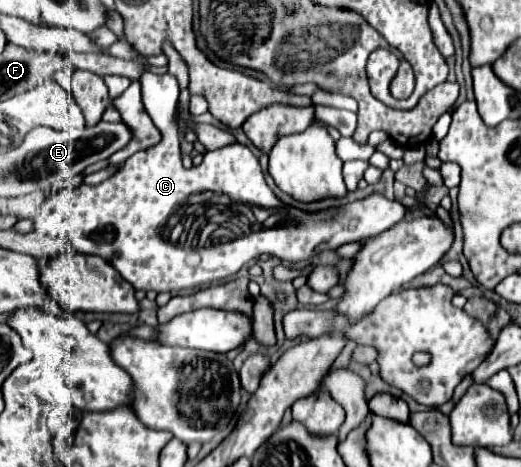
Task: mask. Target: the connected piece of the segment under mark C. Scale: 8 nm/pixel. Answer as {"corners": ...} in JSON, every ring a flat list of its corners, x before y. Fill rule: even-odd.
{"corners":[[143,73,141,95,143,95,143,105,149,111,149,117,163,135,161,143,129,157,111,179,103,181,97,187,81,185,77,189,61,189,59,193,51,195,35,215,35,231,43,231,45,235,71,241,71,245,79,253,99,255,107,259,121,273,121,277,127,279,135,289,157,291,157,293,191,289,201,283,211,283,229,277,237,273,245,263,257,259,263,253,291,263,305,261,323,249,337,249,351,241,375,237,405,217,405,207,399,201,389,201,377,193,369,195,367,199,347,203,339,209,327,209,319,213,305,213,295,207,287,207,267,187,257,157,241,143,217,151,207,151,199,167,185,169,181,165,177,123,173,121,173,113,179,99,177,79,171,77,169,73,165,75],[255,207,267,209,269,215,273,217,273,219,269,217,271,223,261,225,259,229,237,237,237,227,239,227,237,215,253,215,257,213],[109,227,115,231,115,239,105,243,101,237,103,231,107,231]]}

